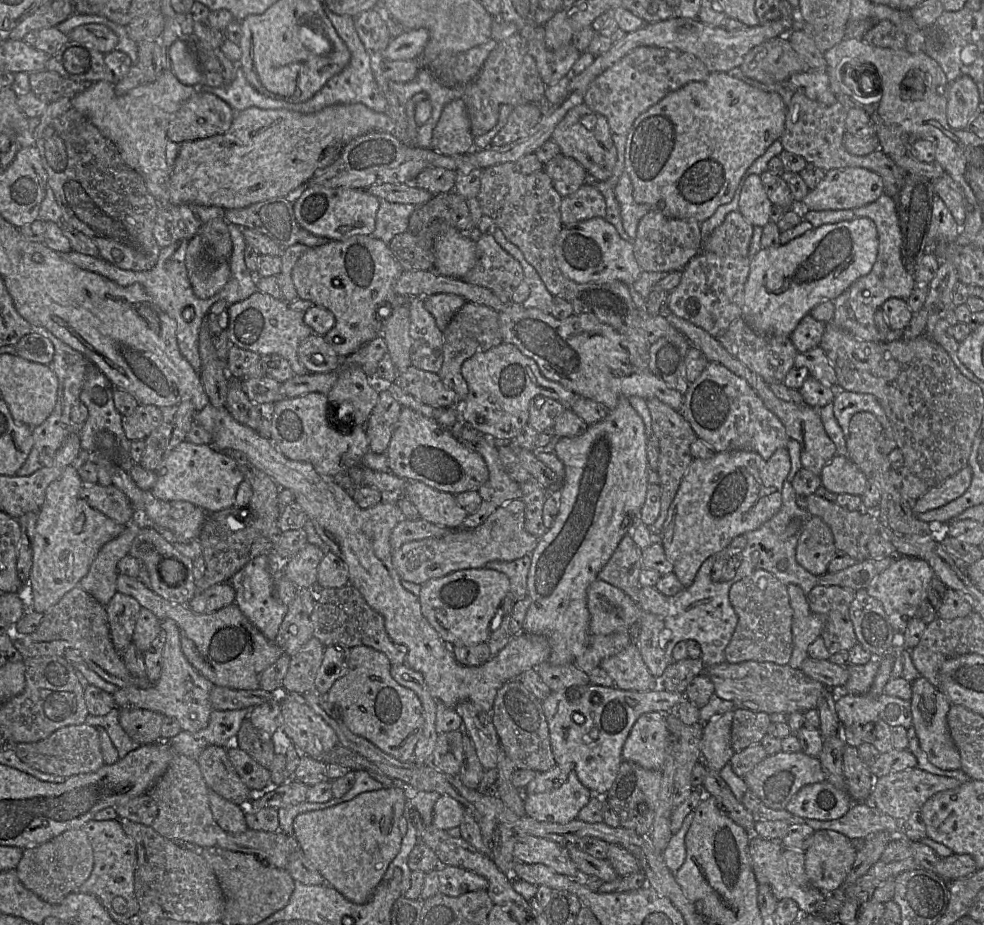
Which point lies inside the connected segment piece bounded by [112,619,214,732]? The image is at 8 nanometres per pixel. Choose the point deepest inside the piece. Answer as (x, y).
(182, 693)

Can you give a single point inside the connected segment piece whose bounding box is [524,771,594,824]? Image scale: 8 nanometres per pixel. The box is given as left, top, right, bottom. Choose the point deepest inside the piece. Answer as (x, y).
(562, 805)

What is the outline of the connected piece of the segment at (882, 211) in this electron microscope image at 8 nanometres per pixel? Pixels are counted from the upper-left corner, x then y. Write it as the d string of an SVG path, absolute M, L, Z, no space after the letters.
M883 193L877 200L859 208L823 211L803 210L802 216L814 227L848 221L855 217L867 217L875 223L878 236L878 252L875 263L867 275L858 278L847 290L833 300L835 313L831 322L837 328L859 340L881 342L878 329L874 322L875 312L889 298L907 300L916 286L914 276L909 274L902 264L902 235L895 198Z

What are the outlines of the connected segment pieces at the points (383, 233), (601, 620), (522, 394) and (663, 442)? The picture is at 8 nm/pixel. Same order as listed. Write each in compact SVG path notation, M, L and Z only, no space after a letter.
M385 200L380 201L376 215L375 230L371 236L389 246L395 236L408 230L409 219L416 211L417 206L413 204L392 203Z
M596 578L587 590L587 608L590 613L591 635L608 635L628 631L639 623L643 610L621 589Z
M501 343L485 352L477 353L465 360L461 372L468 384L469 392L466 399L461 403L459 410L466 422L484 435L495 438L498 442L510 442L518 436L529 421L530 401L538 395L546 396L559 401L569 408L575 394L564 388L561 384L546 379L540 372L537 363L523 355L513 344Z
M656 398L648 399L646 402L652 418L652 432L659 441L657 475L661 489L661 507L657 520L648 526L651 544L654 544L661 543L662 526L667 518L668 509L676 496L681 481L693 460L690 454L690 446L697 437L688 421L684 418L682 411L676 411Z

